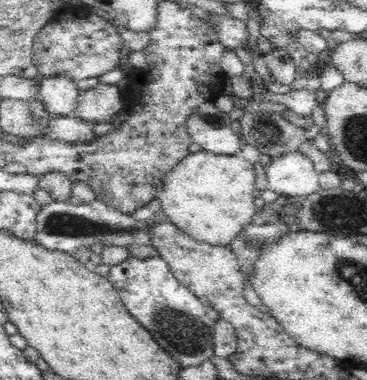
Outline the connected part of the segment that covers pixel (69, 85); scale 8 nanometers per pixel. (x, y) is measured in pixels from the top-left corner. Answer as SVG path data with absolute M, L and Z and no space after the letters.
M63 76L42 80L37 99L45 105L49 118L67 118L75 114L80 94L77 85L78 82Z

